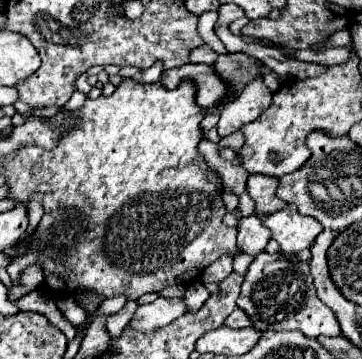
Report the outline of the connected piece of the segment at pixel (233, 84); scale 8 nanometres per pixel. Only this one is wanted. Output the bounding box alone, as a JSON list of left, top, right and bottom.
[214,54,262,98]

